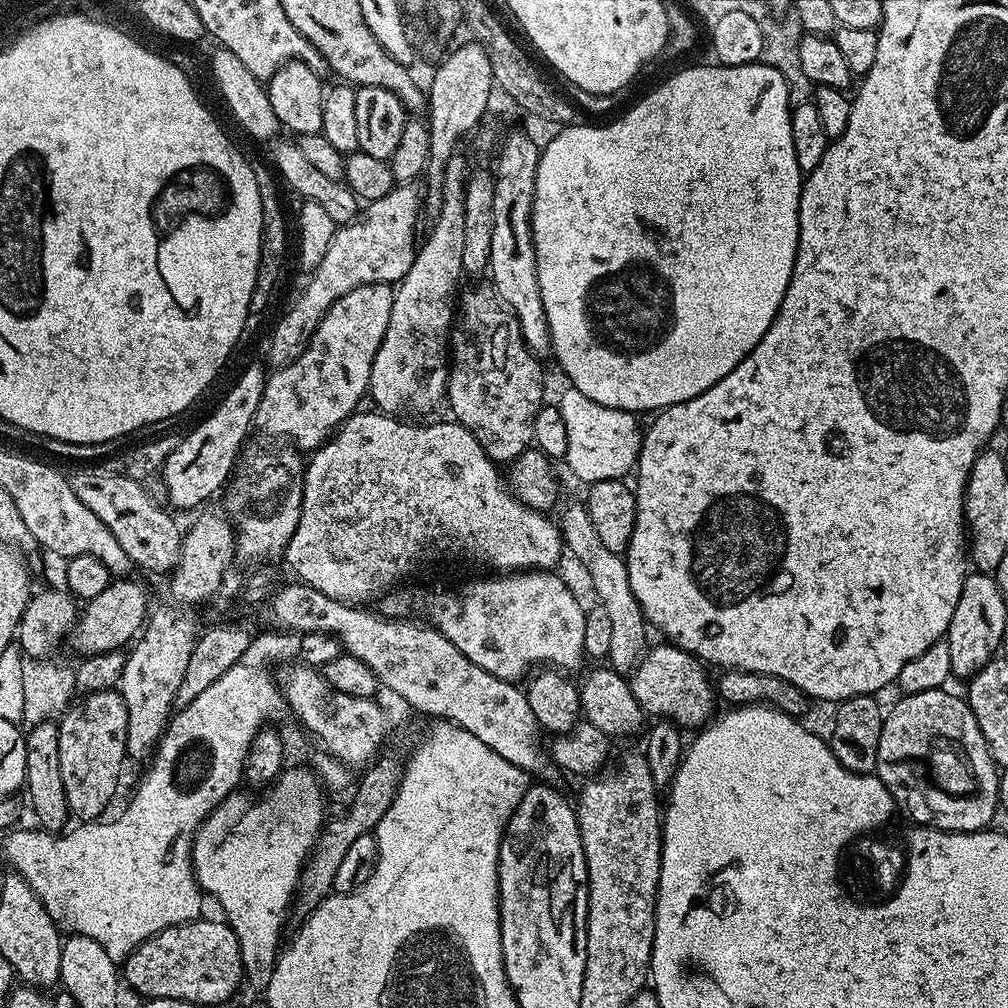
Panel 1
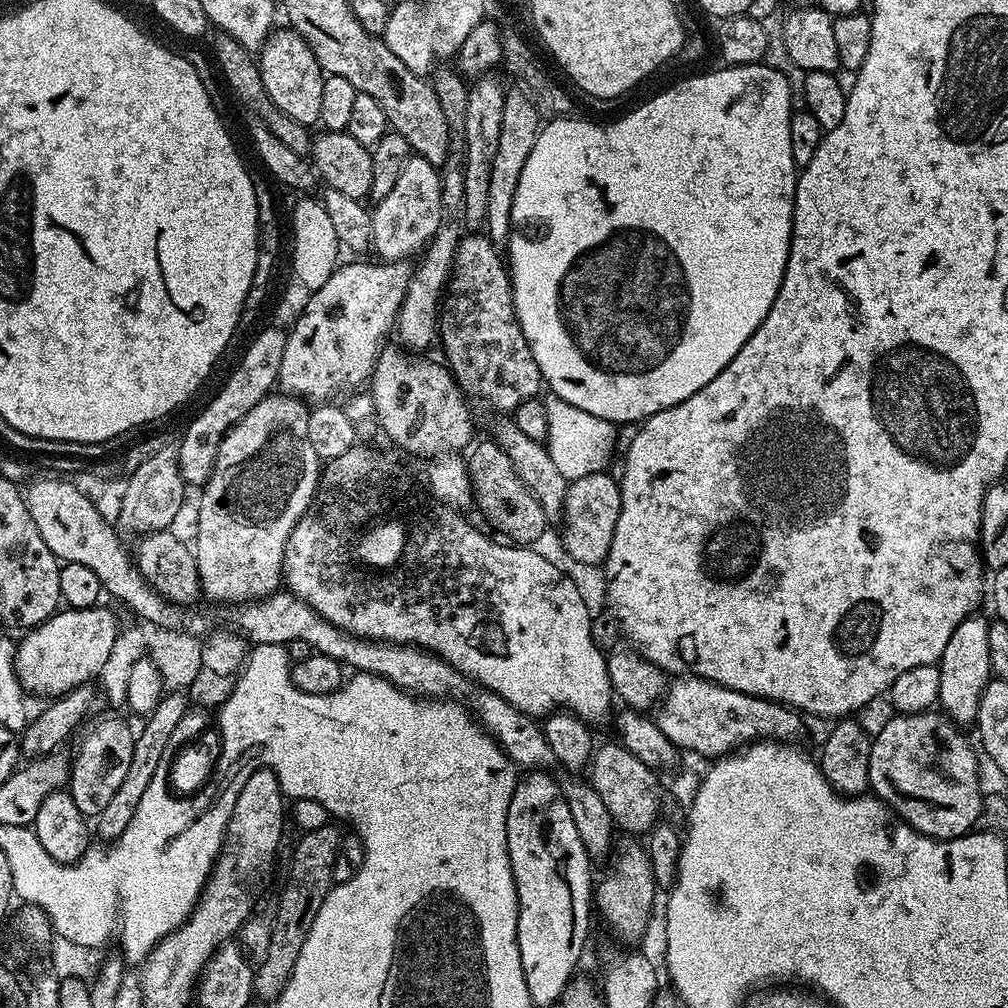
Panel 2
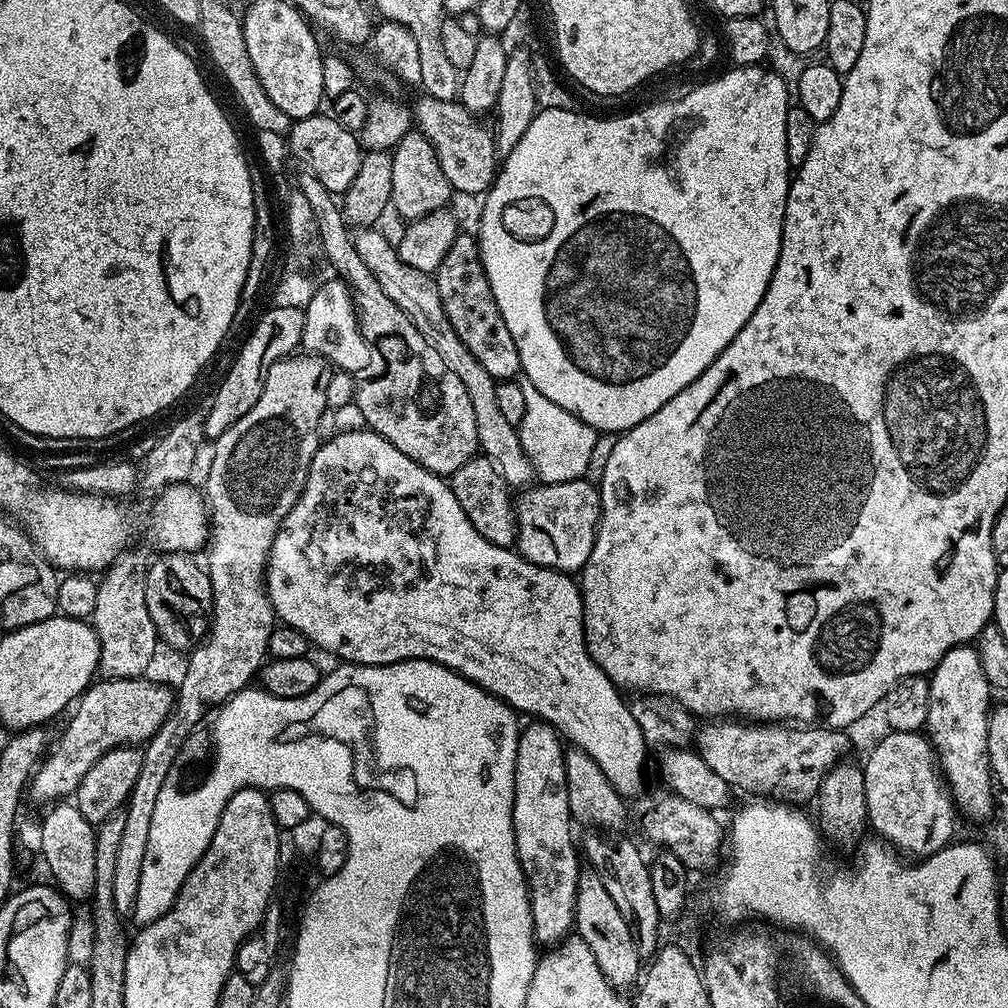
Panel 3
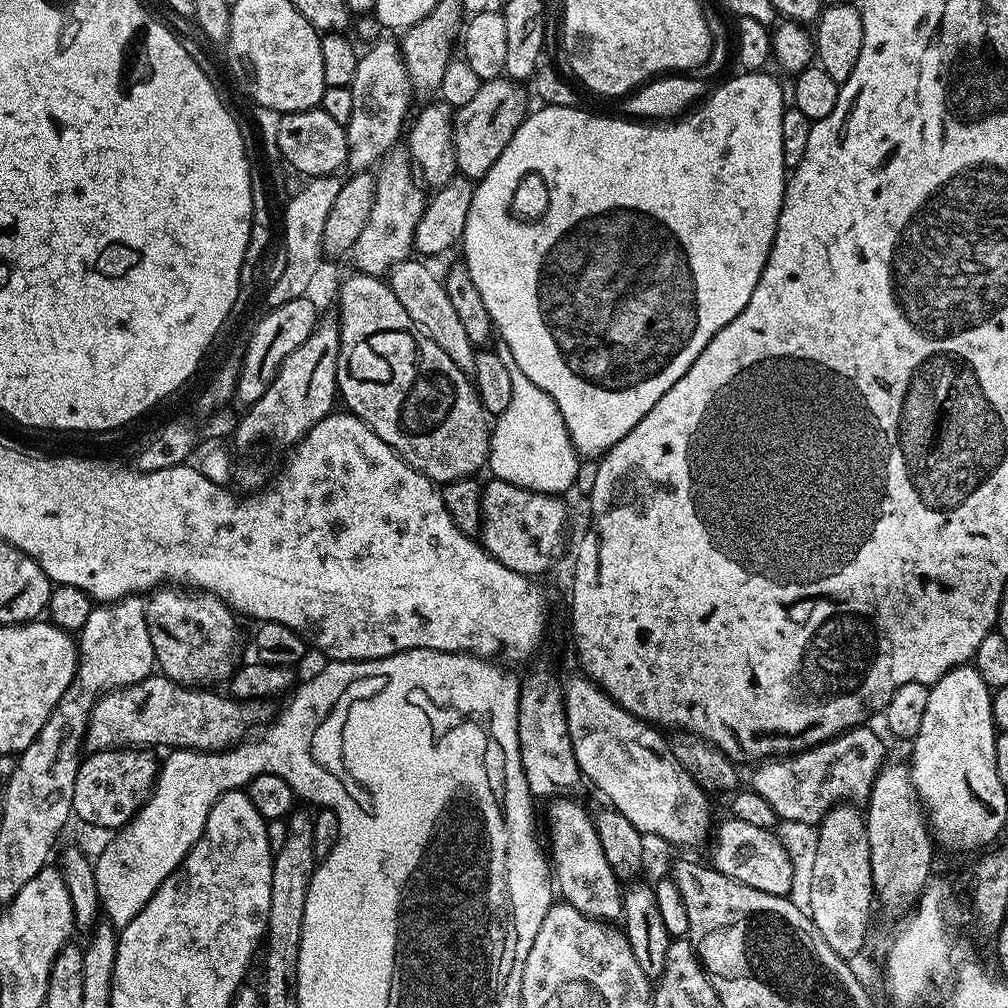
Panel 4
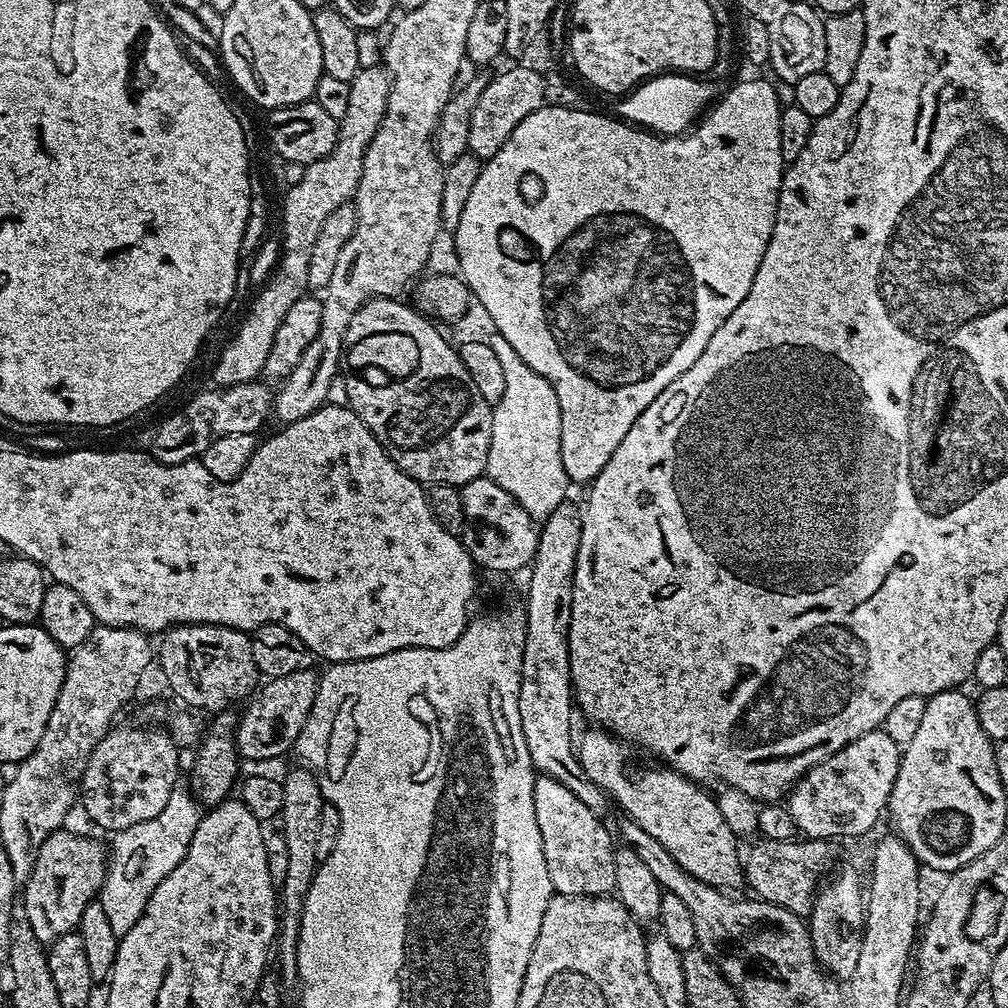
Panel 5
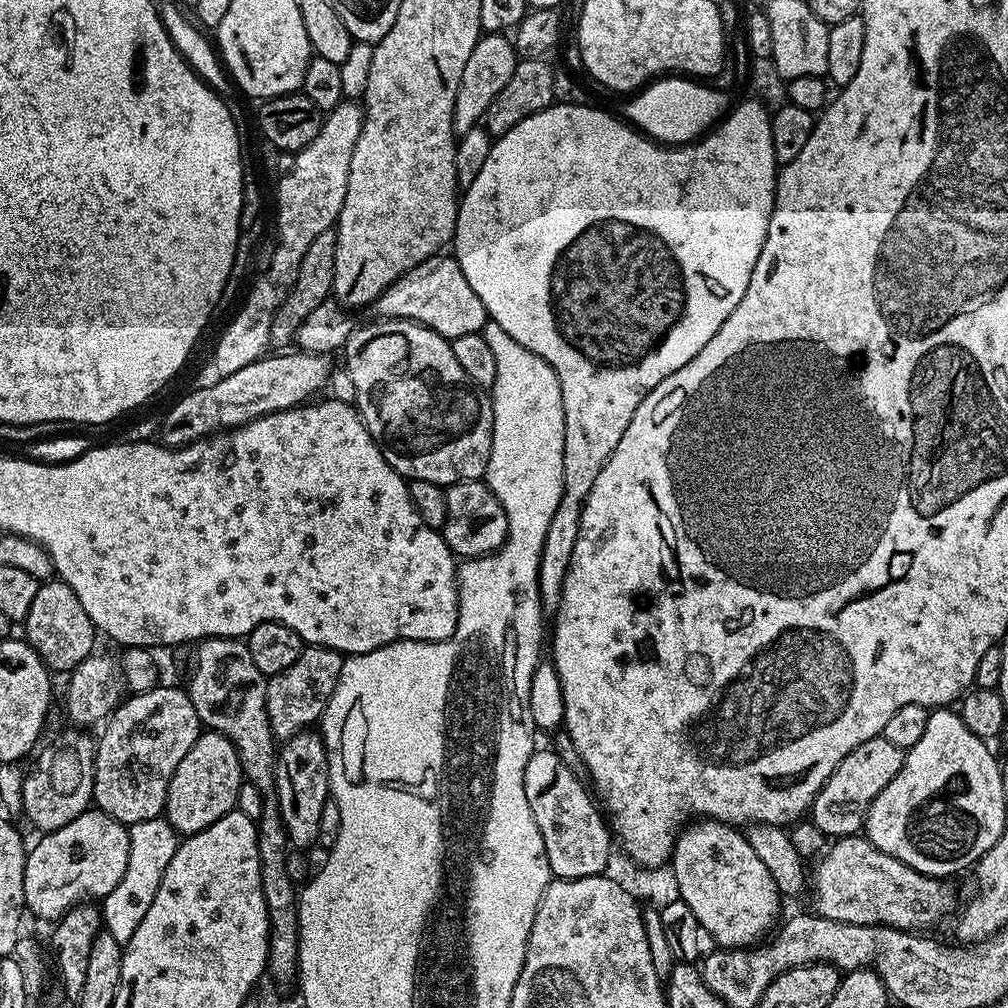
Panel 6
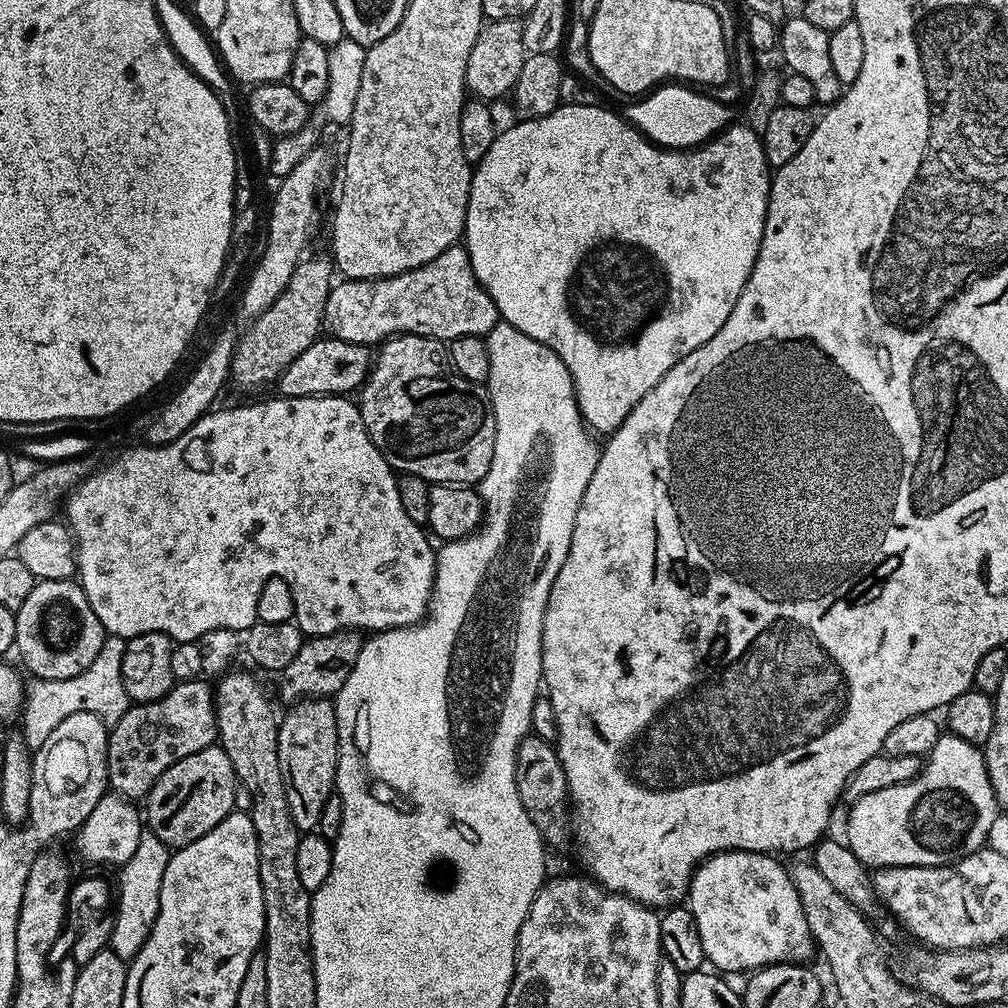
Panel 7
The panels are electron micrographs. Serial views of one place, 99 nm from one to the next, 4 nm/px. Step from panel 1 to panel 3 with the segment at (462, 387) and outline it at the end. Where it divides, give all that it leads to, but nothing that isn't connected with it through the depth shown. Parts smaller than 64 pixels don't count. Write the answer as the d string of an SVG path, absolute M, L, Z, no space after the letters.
M457 234L454 246L446 250L446 258L442 258L434 275L446 318L450 318L450 326L454 326L466 350L470 350L470 354L486 366L486 374L493 376L497 382L516 380L521 375L518 346L514 346L514 338L510 338L510 330L506 322L502 322L498 302L494 302L494 290L490 290L490 278L486 278L486 270L482 266L479 239L475 235Z

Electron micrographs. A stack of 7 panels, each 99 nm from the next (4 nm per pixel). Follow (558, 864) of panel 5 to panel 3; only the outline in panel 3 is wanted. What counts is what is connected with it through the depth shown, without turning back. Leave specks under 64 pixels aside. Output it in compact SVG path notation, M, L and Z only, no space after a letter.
M591 870L581 871L580 874L574 932L582 938L582 942L586 942L586 946L590 946L590 954L594 954L598 966L617 989L631 989L641 979L642 957L638 954L636 939L632 937L630 926L626 926L626 918L622 918L618 906L614 906L614 898L610 898L606 886L602 886Z

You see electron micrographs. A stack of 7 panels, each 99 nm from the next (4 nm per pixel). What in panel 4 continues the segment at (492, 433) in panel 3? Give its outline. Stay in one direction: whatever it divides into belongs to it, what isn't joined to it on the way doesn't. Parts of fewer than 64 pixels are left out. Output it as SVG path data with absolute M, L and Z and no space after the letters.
M409 258L398 262L389 272L386 273L386 282L394 290L394 298L402 302L402 307L406 309L406 314L410 314L412 321L421 328L442 350L446 350L450 362L458 366L458 370L471 373L474 370L474 358L478 348L470 342L466 335L466 329L462 327L462 321L458 319L458 313L444 289L444 281L439 275L435 276L420 258Z

